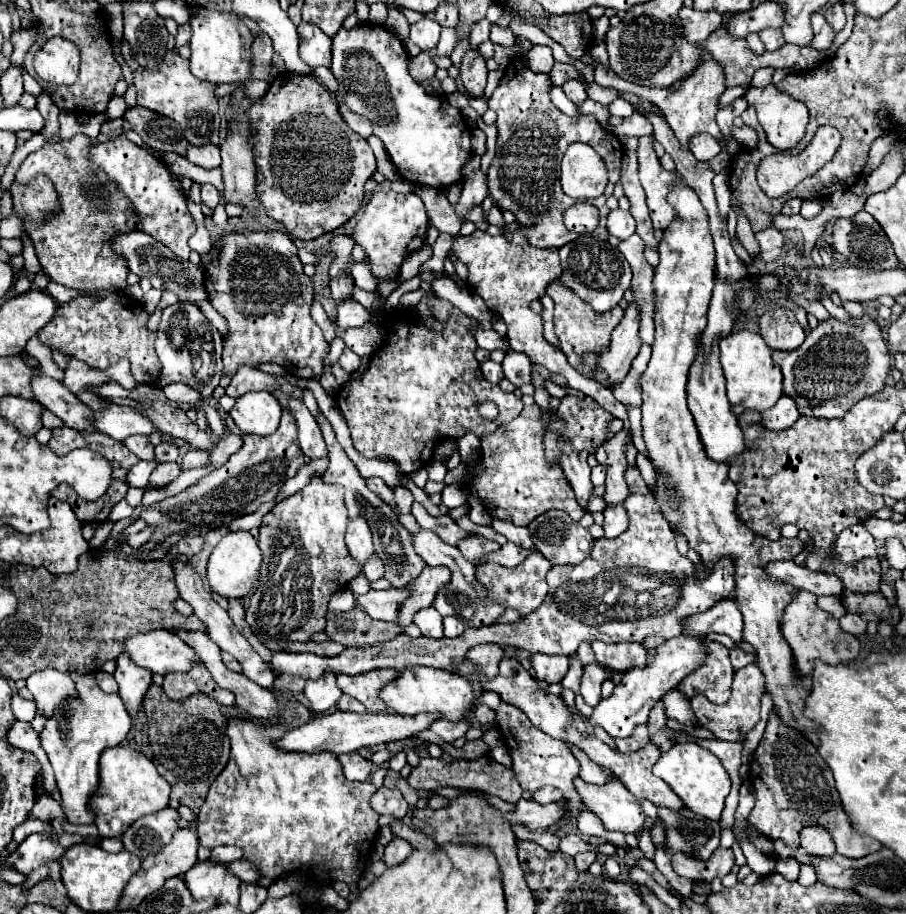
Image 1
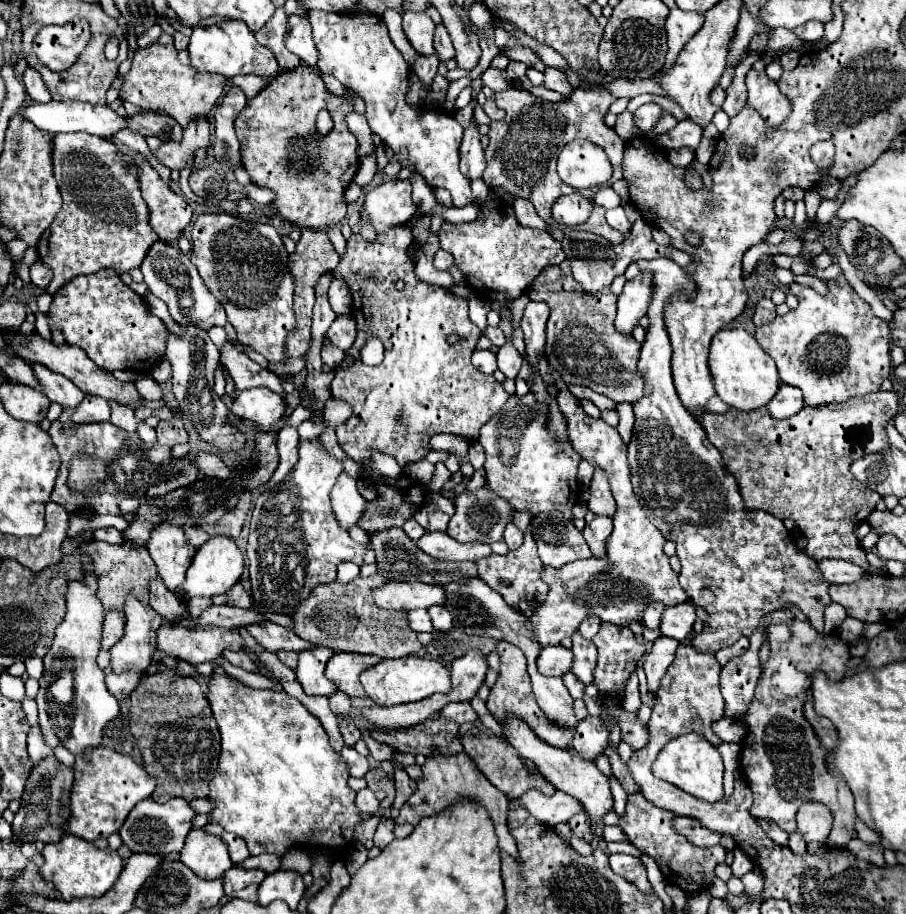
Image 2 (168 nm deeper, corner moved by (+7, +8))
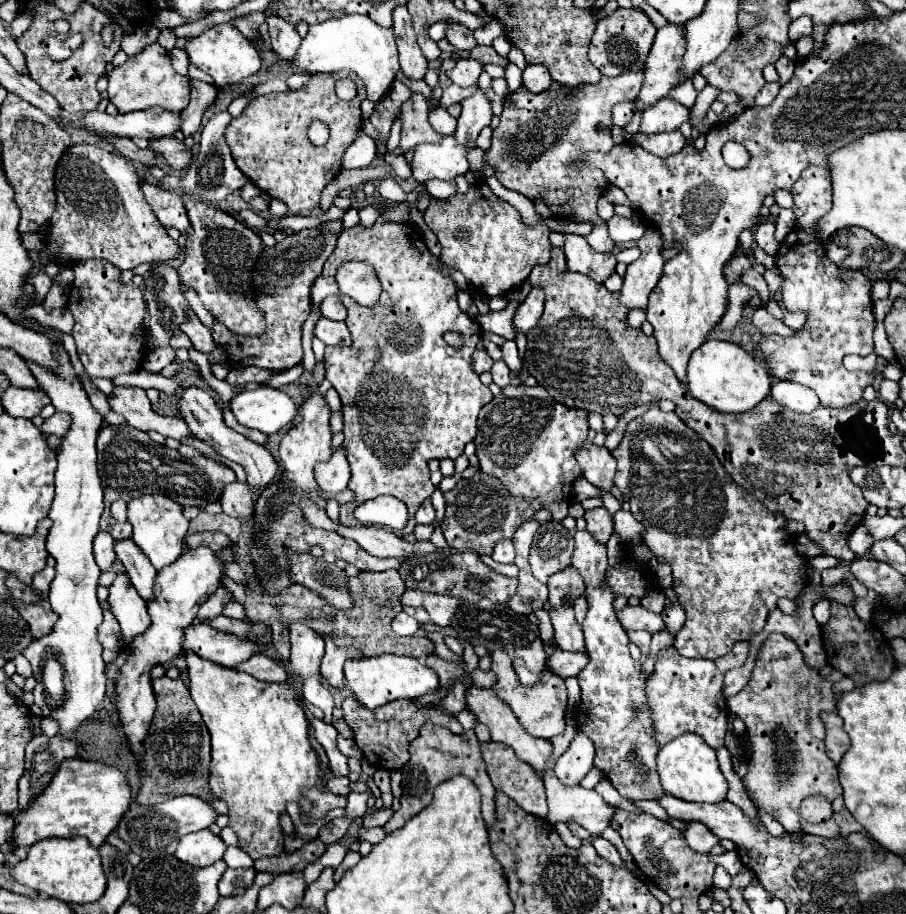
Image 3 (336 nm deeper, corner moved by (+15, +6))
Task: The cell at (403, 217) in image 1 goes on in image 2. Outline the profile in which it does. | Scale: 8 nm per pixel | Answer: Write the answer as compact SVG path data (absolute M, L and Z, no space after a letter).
M390 179L366 193L362 211L368 215L368 223L378 235L392 227L406 225L414 217L418 207L414 205L410 193L410 181L400 179Z

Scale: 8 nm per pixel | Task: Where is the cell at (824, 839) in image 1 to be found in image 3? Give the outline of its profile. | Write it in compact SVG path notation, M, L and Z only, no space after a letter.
M806 797L800 807L800 817L810 823L822 823L832 817L832 803L826 797Z

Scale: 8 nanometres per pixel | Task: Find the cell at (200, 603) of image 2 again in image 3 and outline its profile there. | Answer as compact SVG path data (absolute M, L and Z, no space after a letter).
M220 585L220 589L216 589L216 593L214 593L214 595L212 595L212 597L210 597L202 607L200 607L200 611L198 611L198 619L200 619L200 621L214 619L216 615L222 613L224 605L230 603L230 601L234 601L232 591L228 591L226 587Z

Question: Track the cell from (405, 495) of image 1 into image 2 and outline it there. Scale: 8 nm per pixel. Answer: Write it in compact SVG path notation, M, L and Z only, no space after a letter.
M342 473L336 481L336 485L332 487L332 495L334 495L332 509L336 513L340 527L344 527L344 529L354 527L358 523L358 515L368 505L368 501L358 493L356 481L352 477L348 477L346 473Z

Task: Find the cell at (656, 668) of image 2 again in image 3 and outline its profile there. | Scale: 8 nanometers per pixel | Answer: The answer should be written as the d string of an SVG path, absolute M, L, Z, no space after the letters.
M664 629L664 631L660 631L660 633L654 633L654 635L652 635L652 645L650 645L650 655L652 655L652 657L658 657L658 653L660 653L662 649L672 647L672 645L674 645L674 635L672 635L668 629Z

